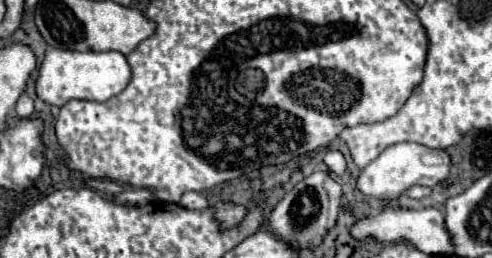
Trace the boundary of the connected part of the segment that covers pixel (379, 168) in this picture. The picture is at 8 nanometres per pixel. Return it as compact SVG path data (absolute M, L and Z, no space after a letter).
M400 142L388 146L376 160L372 160L366 168L360 170L358 190L378 198L396 198L406 188L420 184L420 186L436 186L444 182L450 174L450 156L446 150L428 148L414 142Z

